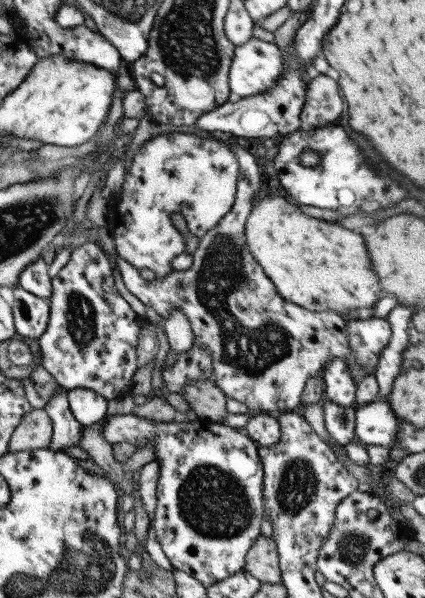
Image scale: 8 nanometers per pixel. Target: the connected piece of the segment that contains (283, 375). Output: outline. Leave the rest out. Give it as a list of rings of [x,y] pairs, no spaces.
[[[228,144],[238,163],[238,177],[235,185],[235,199],[230,210],[210,230],[199,239],[192,254],[191,265],[186,270],[172,271],[161,279],[148,282],[141,278],[140,270],[116,255],[114,262],[119,268],[122,282],[130,292],[162,318],[166,318],[172,309],[180,309],[189,323],[193,334],[193,345],[208,349],[213,360],[212,382],[225,394],[245,404],[250,410],[297,411],[300,408],[300,395],[306,379],[321,371],[327,364],[327,358],[340,357],[344,361],[354,361],[349,351],[345,321],[333,310],[312,312],[302,306],[284,300],[276,292],[273,282],[264,274],[256,259],[250,256],[246,248],[244,223],[255,205],[258,193],[262,193],[263,164],[257,158],[250,144],[236,146]]]

